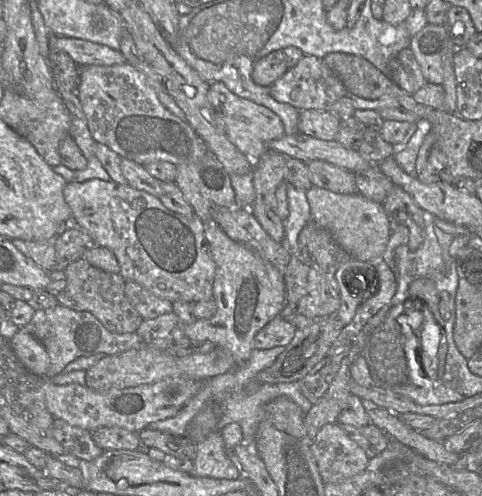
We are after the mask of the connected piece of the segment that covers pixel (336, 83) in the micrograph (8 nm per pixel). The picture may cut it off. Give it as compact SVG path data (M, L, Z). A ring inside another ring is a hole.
M303 55L294 67L288 68L285 74L269 87L269 91L275 100L290 104L298 111L326 111L329 106L349 93L340 78L323 63L322 59L313 55Z

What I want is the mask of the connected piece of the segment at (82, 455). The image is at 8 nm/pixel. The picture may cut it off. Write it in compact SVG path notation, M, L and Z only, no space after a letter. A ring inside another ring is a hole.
M54 419L52 432L65 451L80 459L82 463L90 462L103 453L93 441L90 431L72 426L64 420Z

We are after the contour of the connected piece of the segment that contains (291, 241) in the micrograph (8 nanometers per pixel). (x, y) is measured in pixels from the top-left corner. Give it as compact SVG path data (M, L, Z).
M287 184L289 214L284 221L286 248L293 254L297 249L297 240L301 230L311 221L310 205L307 200L307 191Z

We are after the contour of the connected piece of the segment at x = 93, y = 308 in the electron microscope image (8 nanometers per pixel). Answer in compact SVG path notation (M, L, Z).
M84 258L70 263L64 270L66 287L56 294L59 304L76 311L89 311L110 332L135 332L143 321L125 295L126 281L120 273L109 273L91 265Z

